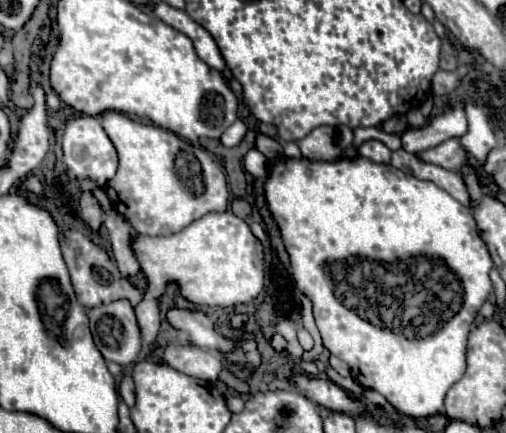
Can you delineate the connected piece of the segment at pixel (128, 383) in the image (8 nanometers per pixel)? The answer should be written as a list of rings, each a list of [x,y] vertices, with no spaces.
[[[124,376],[119,384],[118,391],[121,400],[123,400],[129,408],[135,405],[134,382],[131,376]]]

